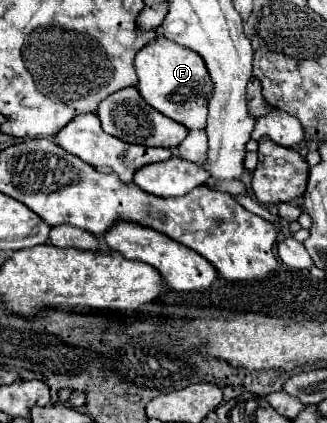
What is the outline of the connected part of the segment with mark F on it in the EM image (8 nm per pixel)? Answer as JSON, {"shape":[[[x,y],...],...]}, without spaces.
{"shape":[[[160,36],[156,42],[148,44],[136,54],[134,68],[138,74],[138,92],[154,110],[186,126],[188,130],[206,126],[206,106],[212,92],[212,82],[204,66],[204,60],[196,52],[172,44],[168,38]]]}

